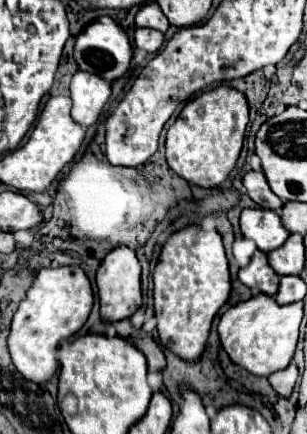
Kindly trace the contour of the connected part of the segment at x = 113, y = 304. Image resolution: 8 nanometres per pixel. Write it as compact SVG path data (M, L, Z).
M119 246L111 250L97 270L97 288L99 288L99 304L101 304L101 318L107 324L131 318L141 306L141 264L131 248Z

